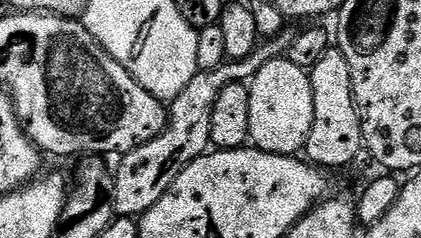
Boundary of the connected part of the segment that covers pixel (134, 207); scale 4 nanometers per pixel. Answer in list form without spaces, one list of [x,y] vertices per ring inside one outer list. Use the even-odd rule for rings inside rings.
[[[282,31],[277,36],[265,39],[246,58],[228,60],[214,70],[197,71],[196,76],[190,78],[190,82],[186,82],[186,90],[182,90],[182,94],[178,94],[170,102],[168,124],[162,135],[146,142],[146,146],[138,146],[119,157],[120,165],[115,165],[114,168],[115,215],[120,218],[139,218],[152,209],[158,202],[158,198],[162,198],[162,194],[170,190],[174,178],[182,174],[184,167],[209,151],[212,143],[210,114],[214,102],[218,102],[218,94],[222,94],[222,90],[228,84],[251,81],[252,77],[258,74],[258,70],[266,66],[266,62],[281,59],[287,53],[295,37],[295,31]]]

